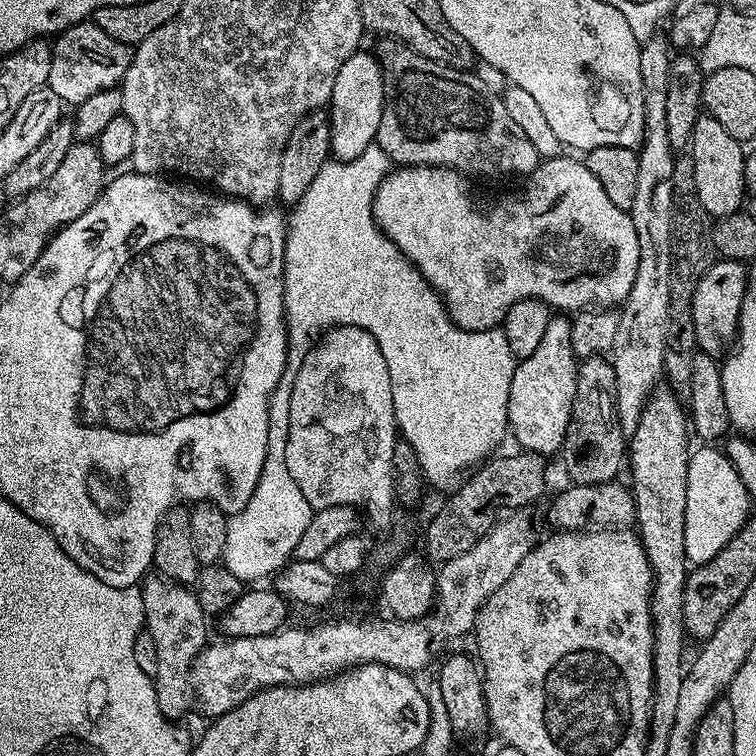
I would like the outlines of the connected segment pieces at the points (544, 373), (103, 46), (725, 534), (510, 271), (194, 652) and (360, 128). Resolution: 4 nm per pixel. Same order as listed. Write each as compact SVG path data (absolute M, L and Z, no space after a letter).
M553 315L546 326L546 334L542 342L534 349L530 358L519 361L514 370L514 378L510 378L510 398L508 399L508 426L511 439L516 439L525 452L535 452L538 456L551 458L564 447L566 426L570 426L570 410L574 406L574 390L576 389L576 369L578 357L572 345L572 320L567 315Z
M75 24L55 37L50 78L46 87L54 90L54 94L58 94L65 105L81 104L86 102L86 98L90 98L90 94L98 94L98 90L117 87L130 66L132 54L133 49L129 45L110 38L110 34L106 34L106 30L98 30L96 24Z
M700 447L689 455L686 470L686 558L692 566L710 562L750 518L748 491L738 470L721 449Z
M567 154L541 159L536 169L529 172L523 181L524 189L521 192L508 192L505 196L498 197L496 204L484 200L482 193L472 189L472 184L473 181L469 177L463 172L455 172L453 168L439 168L433 164L410 164L389 171L384 181L378 186L372 203L372 216L376 219L376 225L388 239L394 242L394 246L398 246L400 253L422 273L429 286L440 295L448 308L448 316L459 328L471 332L499 328L503 325L510 306L514 306L514 302L523 300L541 300L543 304L548 305L549 309L559 310L564 314L576 314L596 305L623 305L625 298L630 294L630 286L634 286L634 274L638 274L638 234L634 234L631 215L625 209L614 206L614 202L610 202L606 190L602 190L598 178L590 174L583 159L571 160Z
M139 585L144 607L144 628L154 638L154 650L158 654L158 670L154 677L158 710L162 710L164 719L179 721L179 716L190 708L192 694L192 667L198 654L209 643L208 622L195 591L186 586L184 596L148 596L148 588Z
M358 50L346 62L334 78L332 98L327 105L330 126L331 155L338 160L353 160L374 143L384 109L384 75L379 59L365 50Z

